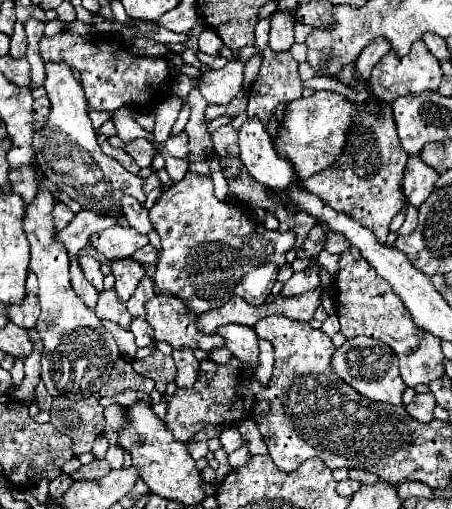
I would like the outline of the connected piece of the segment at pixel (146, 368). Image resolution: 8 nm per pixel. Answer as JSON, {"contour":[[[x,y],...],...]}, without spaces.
{"contour":[[[153,350],[147,358],[141,358],[141,360],[135,360],[133,362],[133,368],[143,374],[143,376],[149,376],[153,382],[155,382],[155,390],[157,392],[165,392],[167,384],[175,380],[177,376],[177,368],[173,364],[173,358],[171,356],[165,356],[161,354],[159,350]]]}

